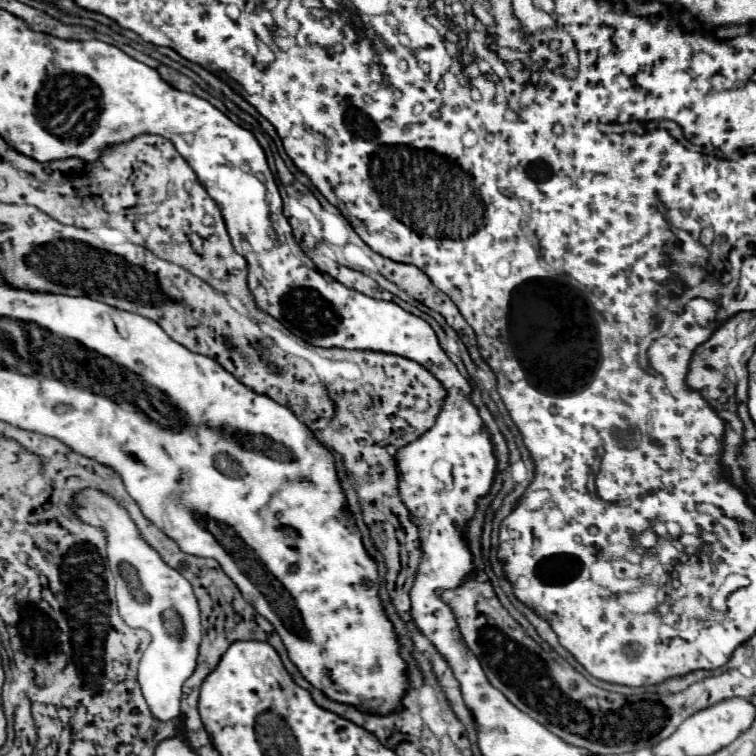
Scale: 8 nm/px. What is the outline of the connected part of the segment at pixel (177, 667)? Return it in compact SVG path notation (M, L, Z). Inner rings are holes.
M84 488L74 494L70 510L106 534L106 554L116 580L116 600L122 620L128 626L144 628L152 634L152 642L138 668L138 684L152 714L160 720L178 718L182 684L196 668L200 644L200 608L192 584L180 570L160 560L160 554L140 536L134 520L116 498L96 488Z

